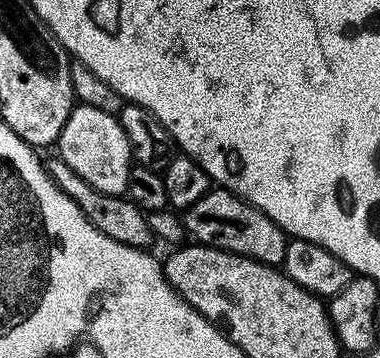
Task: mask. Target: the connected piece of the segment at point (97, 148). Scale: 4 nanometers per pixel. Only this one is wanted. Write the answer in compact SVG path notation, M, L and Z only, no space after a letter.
M76 104L59 136L57 153L77 175L81 175L81 179L85 179L85 183L89 183L89 187L97 187L97 191L105 195L126 194L133 158L129 139L125 139L125 131L116 114Z

